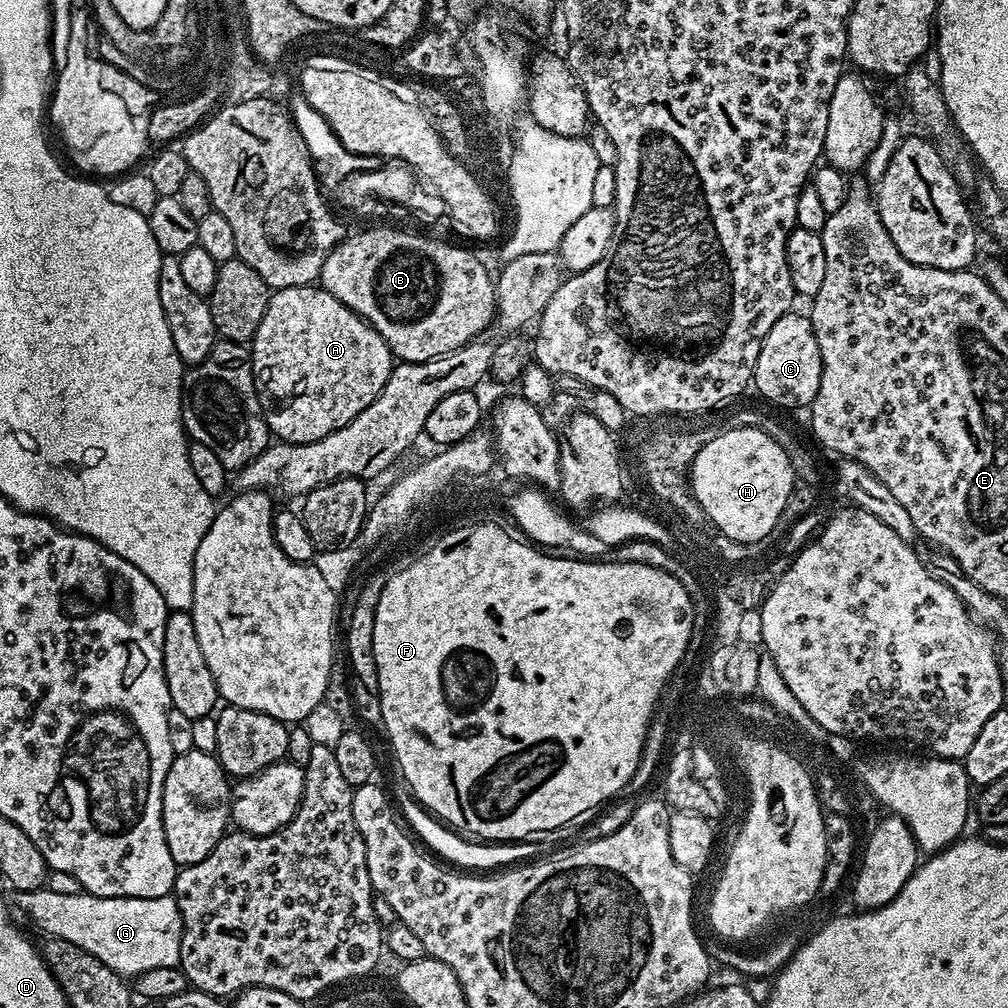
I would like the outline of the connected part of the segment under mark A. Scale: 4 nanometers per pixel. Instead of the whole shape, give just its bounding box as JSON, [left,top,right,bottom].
[250,284,394,444]

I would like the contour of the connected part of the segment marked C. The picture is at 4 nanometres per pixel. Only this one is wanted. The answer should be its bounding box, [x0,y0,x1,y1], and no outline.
[751,311,822,408]

